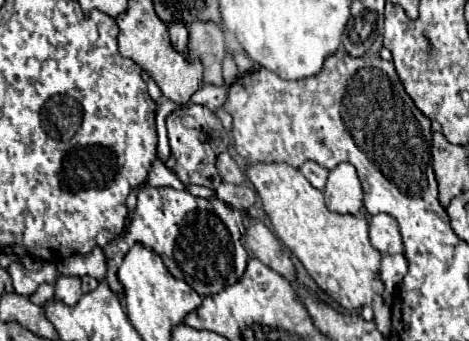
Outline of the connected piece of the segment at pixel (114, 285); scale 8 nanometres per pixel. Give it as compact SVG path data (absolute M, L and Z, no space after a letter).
M145 185L137 195L129 231L125 229L123 235L117 235L103 247L103 253L107 257L107 287L119 299L123 299L125 289L117 279L117 271L129 249L135 243L141 243L163 259L169 275L185 281L203 297L217 295L217 291L223 291L225 287L231 287L233 283L237 283L237 279L241 279L247 261L251 259L251 253L241 241L245 235L245 215L247 211L235 209L219 199L199 199L189 191L177 191L171 187L157 189Z

